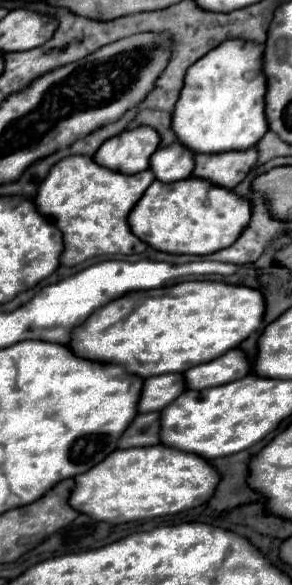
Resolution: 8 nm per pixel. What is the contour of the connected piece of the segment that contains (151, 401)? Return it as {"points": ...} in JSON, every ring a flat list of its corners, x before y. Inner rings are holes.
{"points":[[164,374,146,378,138,402,138,412,146,414,150,410,162,410,166,408,174,398,178,398,184,392,184,378,182,374]]}

